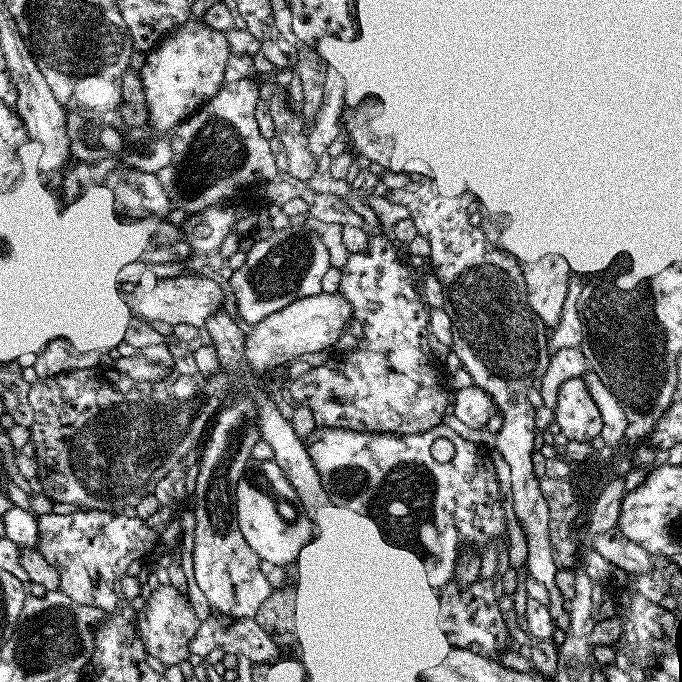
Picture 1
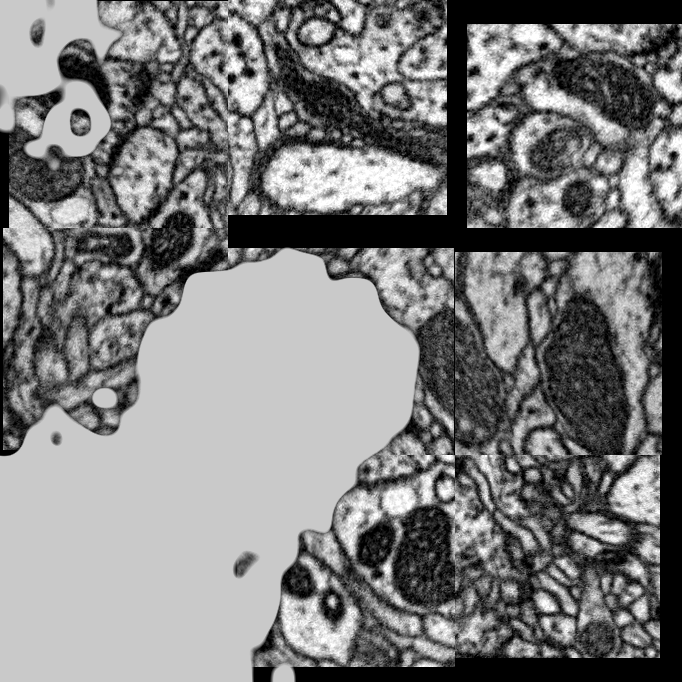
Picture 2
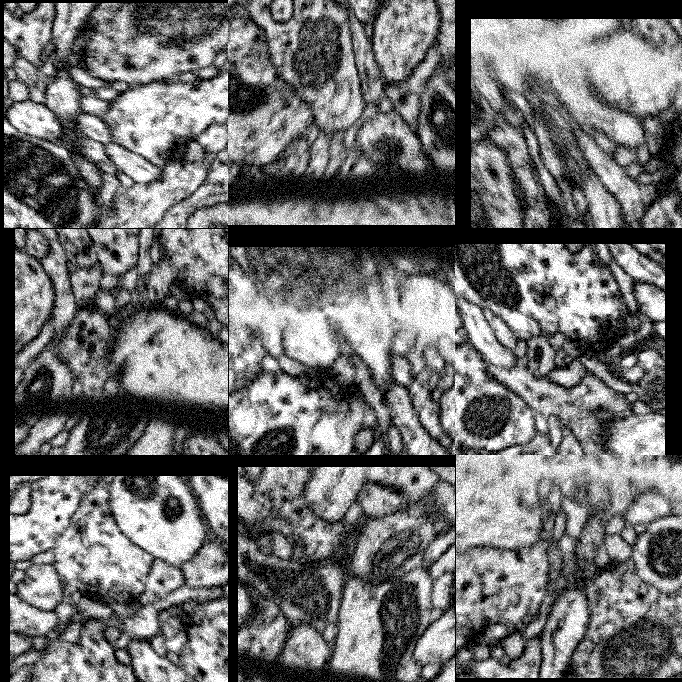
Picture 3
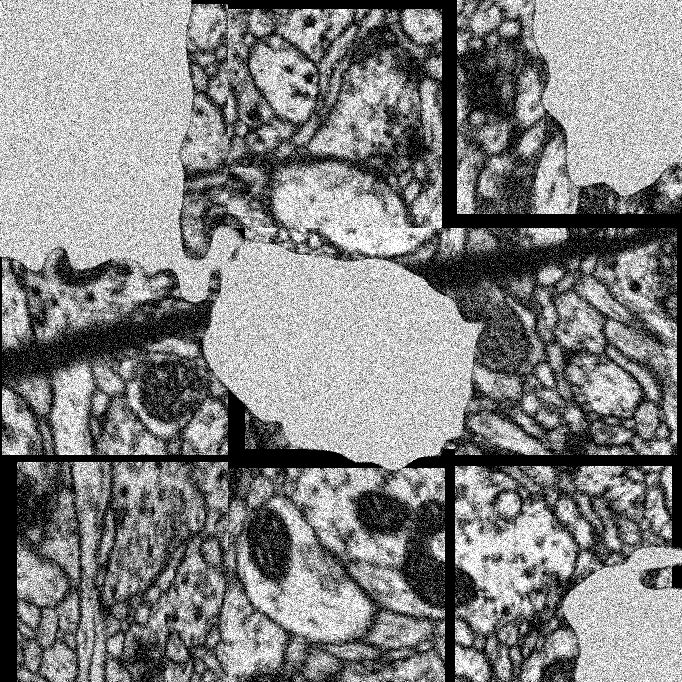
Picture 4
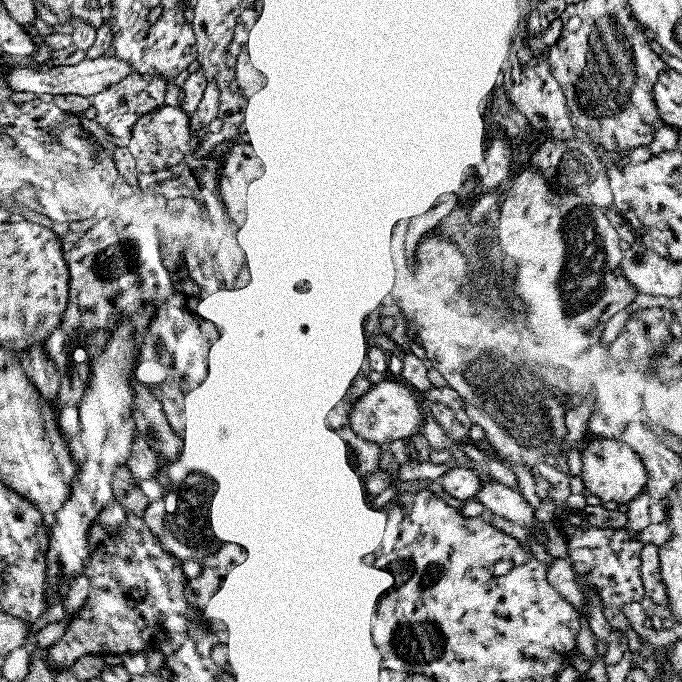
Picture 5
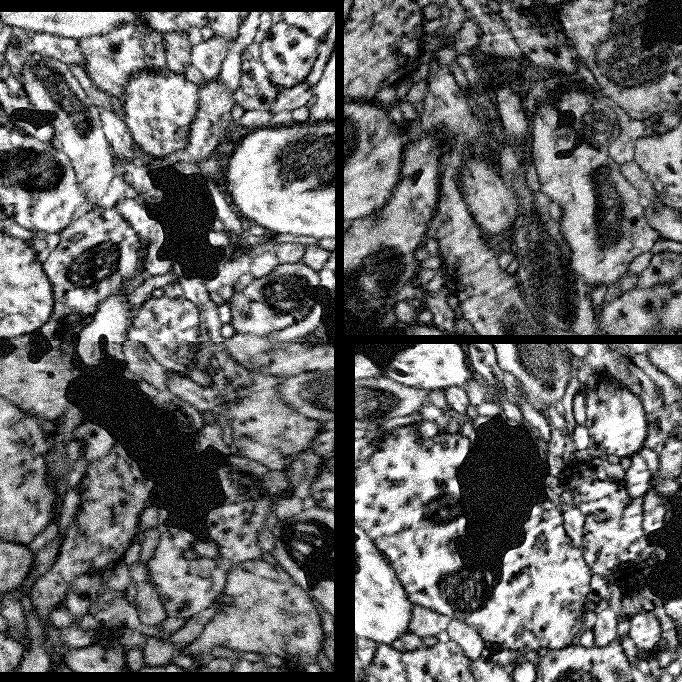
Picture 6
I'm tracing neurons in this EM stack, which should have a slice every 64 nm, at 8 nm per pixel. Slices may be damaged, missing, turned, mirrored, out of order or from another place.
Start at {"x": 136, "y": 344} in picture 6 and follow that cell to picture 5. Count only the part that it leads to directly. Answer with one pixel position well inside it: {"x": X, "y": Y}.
{"x": 149, "y": 420}

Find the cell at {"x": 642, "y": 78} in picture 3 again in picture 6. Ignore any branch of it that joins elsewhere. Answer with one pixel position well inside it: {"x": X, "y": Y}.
{"x": 435, "y": 362}

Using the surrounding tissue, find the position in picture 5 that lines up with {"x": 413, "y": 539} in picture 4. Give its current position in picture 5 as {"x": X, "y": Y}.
{"x": 403, "y": 599}

